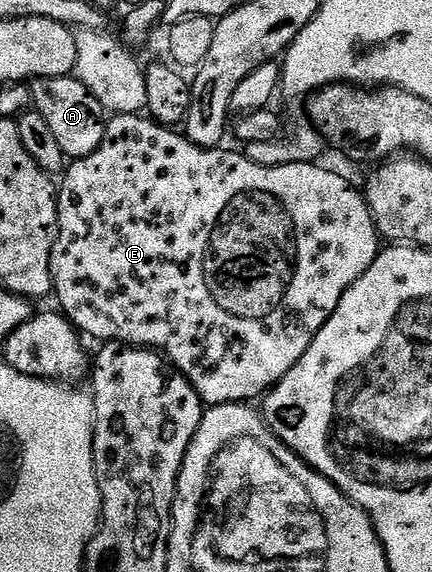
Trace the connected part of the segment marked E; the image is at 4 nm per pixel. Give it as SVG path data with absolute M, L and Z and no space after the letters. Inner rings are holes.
M140 114L113 115L106 122L103 145L87 157L72 160L60 176L57 192L59 233L49 262L56 306L82 336L101 339L102 344L128 343L130 347L144 347L164 355L195 388L205 405L257 401L272 391L291 369L295 369L299 357L307 353L319 329L323 329L331 313L335 313L343 293L367 273L379 250L377 226L369 203L364 194L358 188L356 191L339 172L317 167L321 165L316 162L269 167L264 162L250 159L248 154L225 150L195 145L184 134Z

